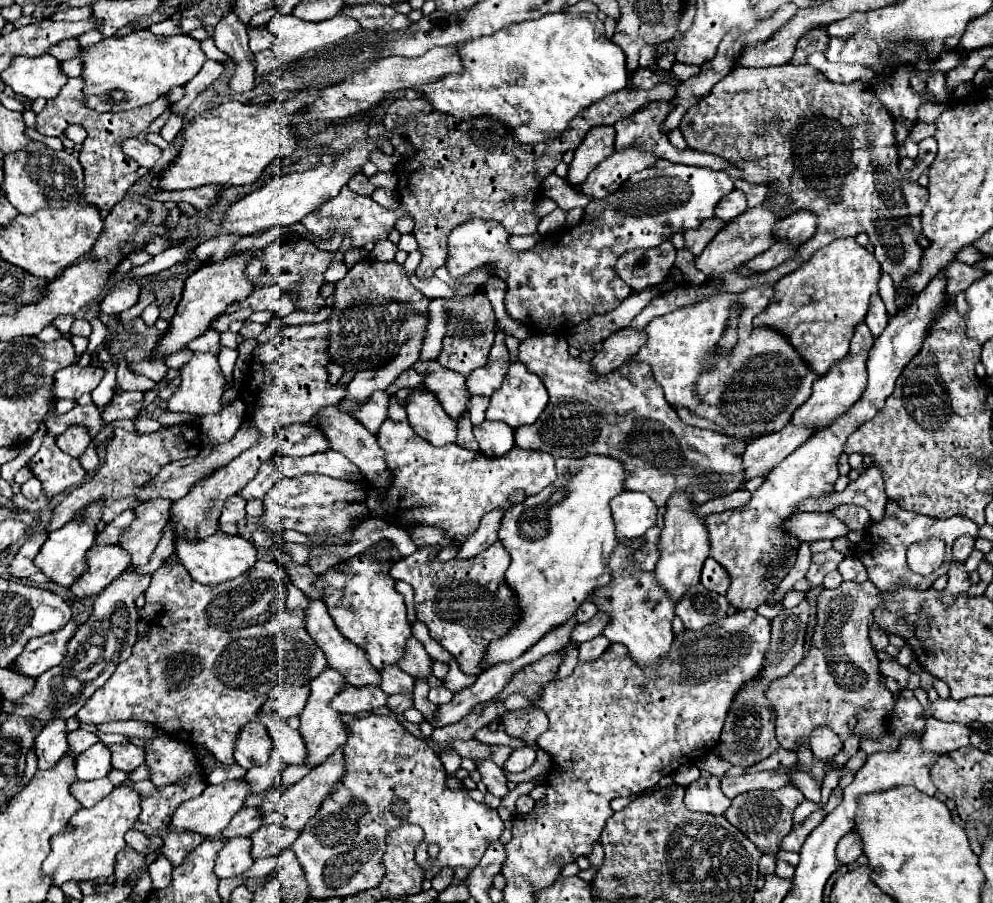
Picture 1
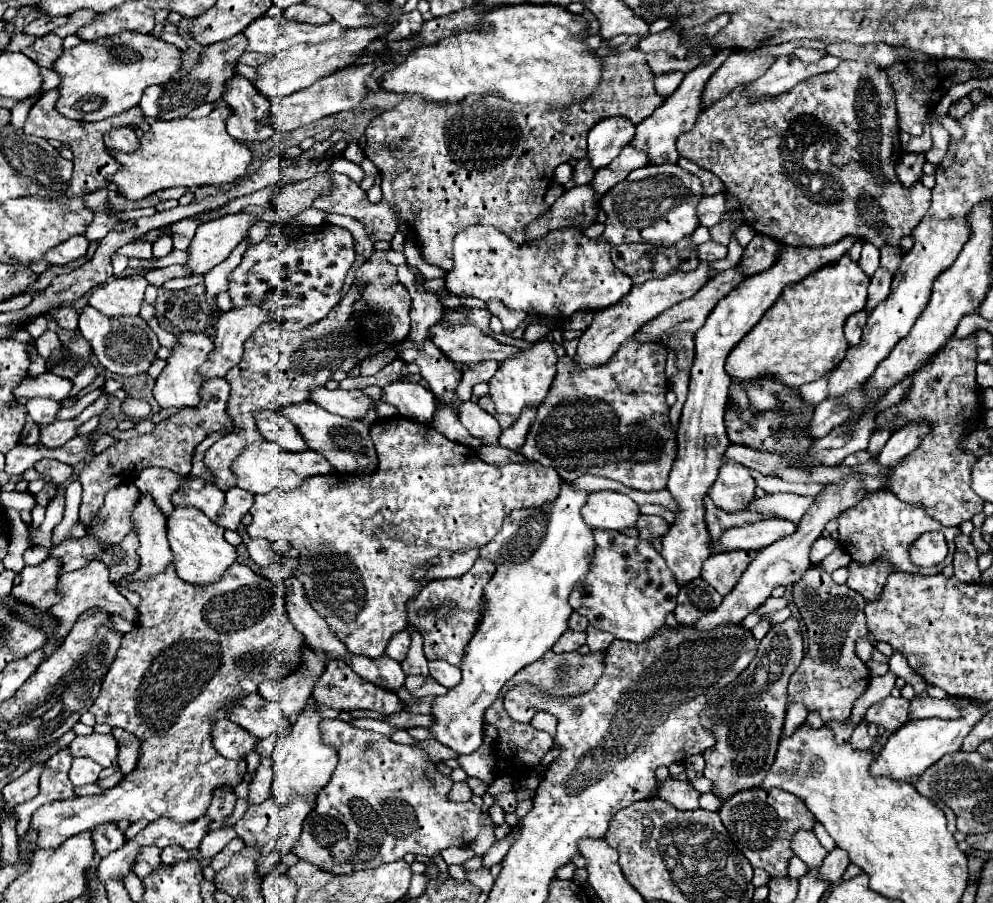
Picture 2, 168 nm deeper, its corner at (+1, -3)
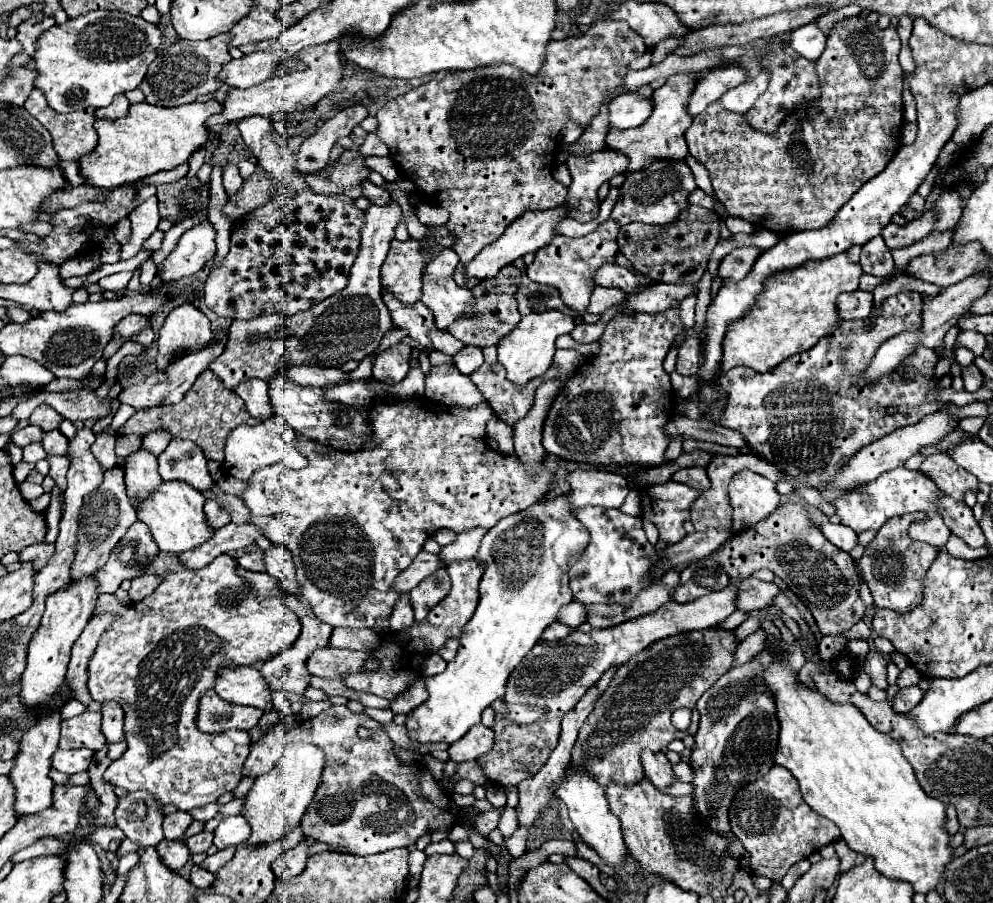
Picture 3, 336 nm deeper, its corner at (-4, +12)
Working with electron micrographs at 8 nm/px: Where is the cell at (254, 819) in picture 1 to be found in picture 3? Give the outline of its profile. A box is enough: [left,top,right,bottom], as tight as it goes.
[187,830,213,854]

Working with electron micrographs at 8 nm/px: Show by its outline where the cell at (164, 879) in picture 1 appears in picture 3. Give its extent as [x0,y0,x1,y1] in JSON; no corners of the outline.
[117,792,163,848]

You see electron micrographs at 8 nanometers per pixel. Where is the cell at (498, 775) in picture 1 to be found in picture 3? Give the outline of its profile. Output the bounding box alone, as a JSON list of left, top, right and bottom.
[449,724,493,762]

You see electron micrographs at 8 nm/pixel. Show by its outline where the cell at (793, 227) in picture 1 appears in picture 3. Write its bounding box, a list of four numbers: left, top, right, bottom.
[719,246,761,280]

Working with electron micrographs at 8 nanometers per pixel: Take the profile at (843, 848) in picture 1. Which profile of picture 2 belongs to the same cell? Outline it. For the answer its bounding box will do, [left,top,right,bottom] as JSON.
[820,847,850,883]

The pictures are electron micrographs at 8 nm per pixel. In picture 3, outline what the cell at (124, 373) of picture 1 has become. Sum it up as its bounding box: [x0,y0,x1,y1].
[31,404,65,430]

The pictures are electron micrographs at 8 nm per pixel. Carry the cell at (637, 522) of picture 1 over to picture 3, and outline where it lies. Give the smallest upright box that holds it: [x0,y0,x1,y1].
[569,470,629,508]

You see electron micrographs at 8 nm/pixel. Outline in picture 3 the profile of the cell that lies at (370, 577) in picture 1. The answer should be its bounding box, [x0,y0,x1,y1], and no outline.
[243,379,555,628]

